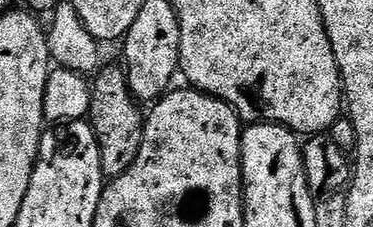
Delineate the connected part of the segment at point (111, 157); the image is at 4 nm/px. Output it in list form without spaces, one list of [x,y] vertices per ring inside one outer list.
[[[101,66],[94,76],[94,90],[92,104],[88,110],[88,119],[91,122],[96,140],[100,146],[100,160],[105,176],[109,180],[119,177],[134,165],[134,157],[142,145],[144,136],[145,112],[141,104],[132,96],[132,90],[128,84],[128,73],[123,66]]]

